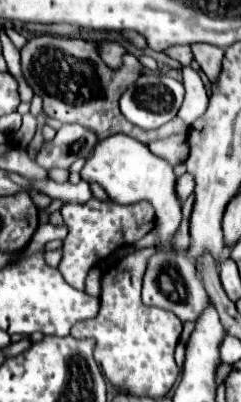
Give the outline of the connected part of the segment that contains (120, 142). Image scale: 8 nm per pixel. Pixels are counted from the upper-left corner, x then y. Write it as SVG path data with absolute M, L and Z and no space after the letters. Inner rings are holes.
M113 134L105 140L99 140L97 146L93 148L93 152L85 158L85 166L81 170L81 180L89 182L89 184L91 182L101 184L113 202L133 204L139 200L149 200L153 204L155 216L157 216L155 232L143 236L137 242L137 246L157 244L157 240L169 242L181 224L181 202L175 194L177 178L173 174L173 166L167 164L163 158L151 154L151 150L145 144L137 142L131 136Z

